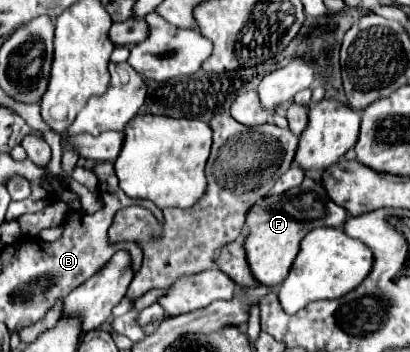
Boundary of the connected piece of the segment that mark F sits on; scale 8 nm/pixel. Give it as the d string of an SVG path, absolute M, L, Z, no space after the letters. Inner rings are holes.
M304 177L300 187L294 187L282 195L264 197L262 201L254 203L246 215L242 241L254 281L266 281L268 285L280 283L286 271L290 271L290 265L298 253L300 239L316 227L342 227L346 217L346 209L334 205L322 185L310 177Z

